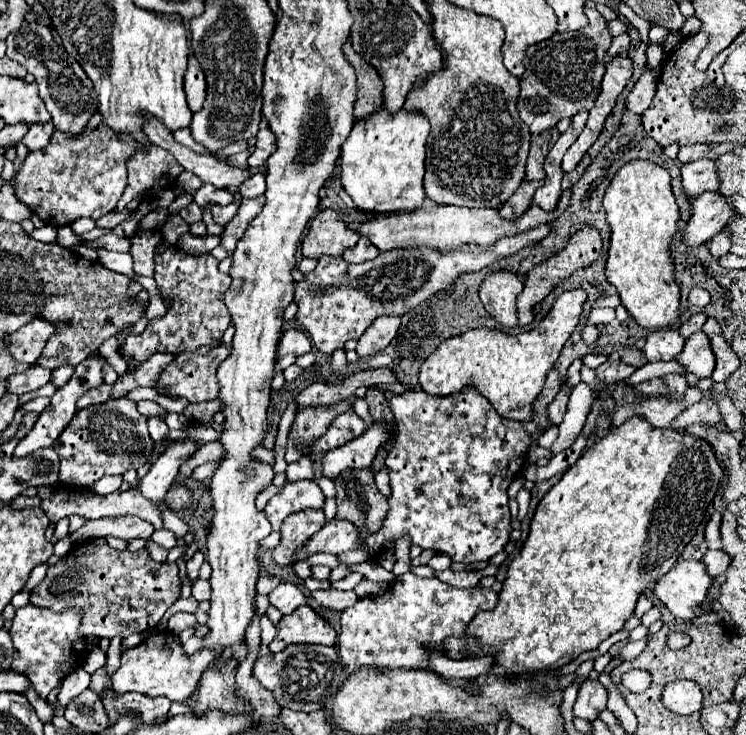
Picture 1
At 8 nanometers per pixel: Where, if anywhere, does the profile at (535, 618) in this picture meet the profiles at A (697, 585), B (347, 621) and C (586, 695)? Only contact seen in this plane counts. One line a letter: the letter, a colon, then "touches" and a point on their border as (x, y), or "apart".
A: touches (664, 575)
B: touches (477, 614)
C: apart

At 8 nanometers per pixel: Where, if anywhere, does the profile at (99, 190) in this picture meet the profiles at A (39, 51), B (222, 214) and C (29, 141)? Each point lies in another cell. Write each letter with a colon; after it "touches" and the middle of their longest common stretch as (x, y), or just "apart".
A: touches (81, 132)
B: apart
C: touches (45, 146)

